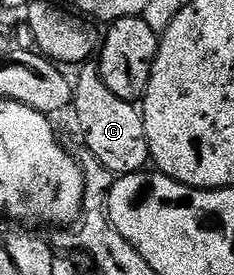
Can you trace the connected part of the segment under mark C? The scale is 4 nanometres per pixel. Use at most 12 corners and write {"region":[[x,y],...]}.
{"region":[[96,66],[75,75],[84,150],[114,176],[150,162],[145,116]]}

